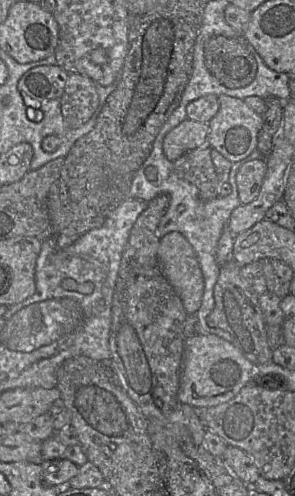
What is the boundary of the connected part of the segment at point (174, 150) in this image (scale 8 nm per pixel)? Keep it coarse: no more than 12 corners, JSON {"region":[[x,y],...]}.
{"region":[[186,118],[163,140],[172,162],[208,144],[209,123]]}

